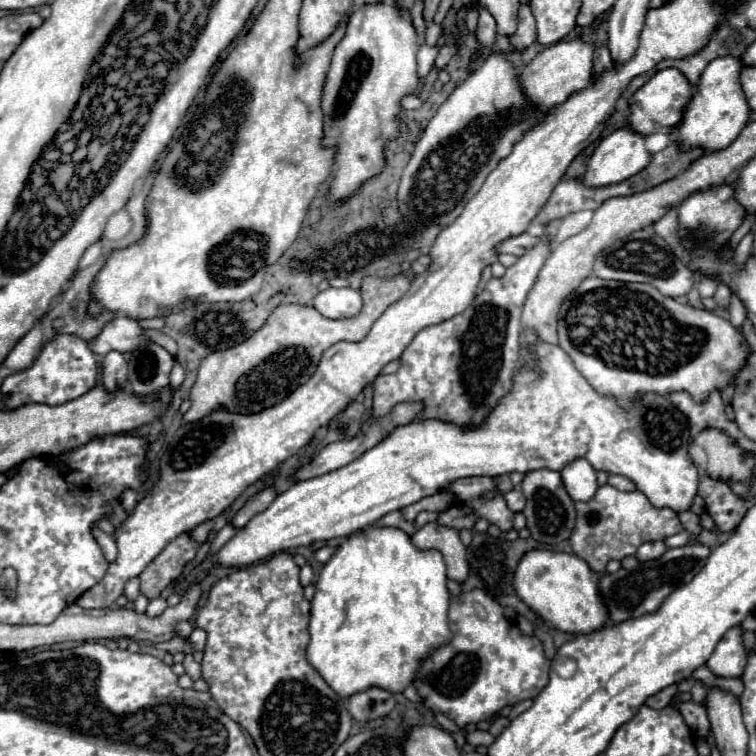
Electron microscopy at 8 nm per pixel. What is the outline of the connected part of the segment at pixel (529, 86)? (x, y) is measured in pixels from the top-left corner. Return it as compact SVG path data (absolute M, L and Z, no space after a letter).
M565 38L565 40L559 40L557 44L547 46L519 74L525 94L541 110L549 110L551 106L563 104L571 94L589 86L591 68L593 68L593 52L595 52L595 46L581 38Z

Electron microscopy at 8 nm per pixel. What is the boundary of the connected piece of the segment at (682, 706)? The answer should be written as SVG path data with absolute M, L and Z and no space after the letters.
M677 702L675 708L681 712L687 726L693 730L693 734L697 734L697 736L707 736L709 734L711 726L709 726L709 718L707 718L707 712L705 712L703 704Z

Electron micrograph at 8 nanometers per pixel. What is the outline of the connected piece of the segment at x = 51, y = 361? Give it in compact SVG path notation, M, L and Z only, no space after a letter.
M59 334L41 350L31 368L7 376L1 392L9 408L19 408L31 402L49 406L65 404L89 392L89 386L95 386L95 374L97 374L97 364L89 344L77 336Z

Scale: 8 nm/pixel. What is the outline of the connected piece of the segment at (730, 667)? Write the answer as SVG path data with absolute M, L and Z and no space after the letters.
M739 626L727 630L727 634L715 646L711 658L707 660L709 670L721 678L737 678L743 674L747 664L747 652L743 648L743 630Z

